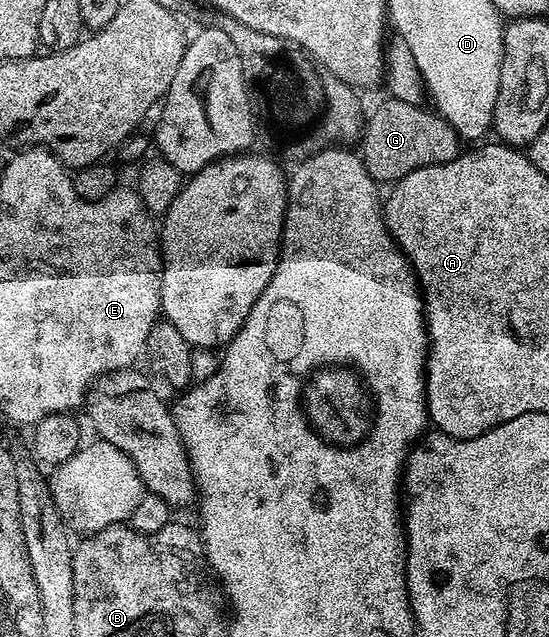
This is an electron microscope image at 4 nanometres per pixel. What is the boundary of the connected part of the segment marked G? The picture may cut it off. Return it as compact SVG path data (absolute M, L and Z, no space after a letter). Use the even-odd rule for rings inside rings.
M388 97L373 111L373 116L368 116L363 127L363 134L359 140L359 154L365 167L369 170L372 179L376 179L378 184L392 185L397 180L407 177L407 173L415 173L415 169L423 169L427 165L443 165L451 161L463 150L463 140L453 126L442 119L436 110L428 106L407 105L407 101L399 101Z

